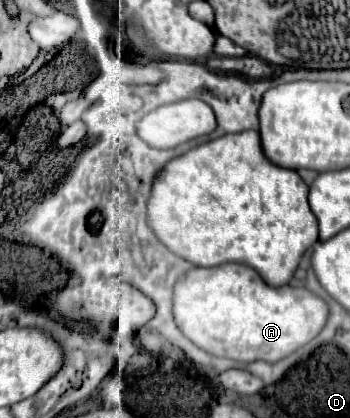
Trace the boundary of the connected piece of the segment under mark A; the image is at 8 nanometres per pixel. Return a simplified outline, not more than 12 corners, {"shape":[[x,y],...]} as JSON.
{"shape":[[246,264],[192,268],[174,318],[198,348],[278,362],[328,304]]}

